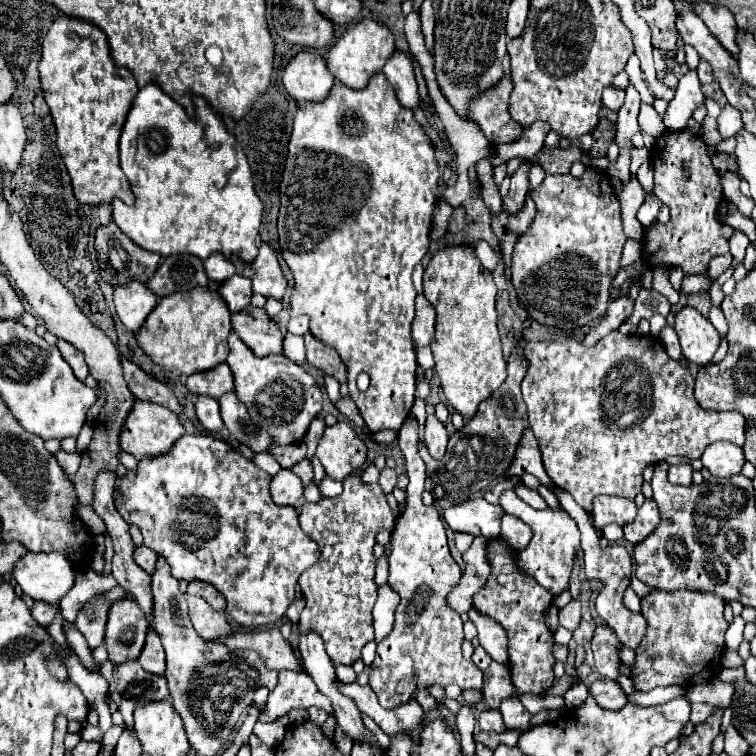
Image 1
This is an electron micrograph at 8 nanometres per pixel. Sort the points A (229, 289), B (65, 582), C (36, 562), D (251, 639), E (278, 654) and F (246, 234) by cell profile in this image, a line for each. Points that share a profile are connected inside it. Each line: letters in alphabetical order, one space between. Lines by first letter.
A
B C
D E
F

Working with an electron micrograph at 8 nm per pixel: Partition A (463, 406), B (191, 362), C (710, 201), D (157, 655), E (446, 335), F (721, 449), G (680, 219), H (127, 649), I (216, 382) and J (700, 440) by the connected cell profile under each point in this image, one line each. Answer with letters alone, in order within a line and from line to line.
A E
B
C G
D
F
H
I
J

